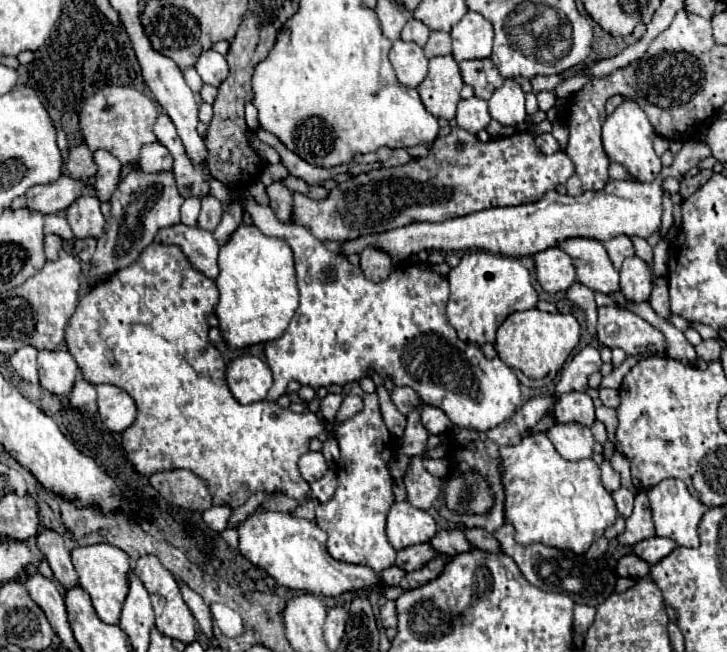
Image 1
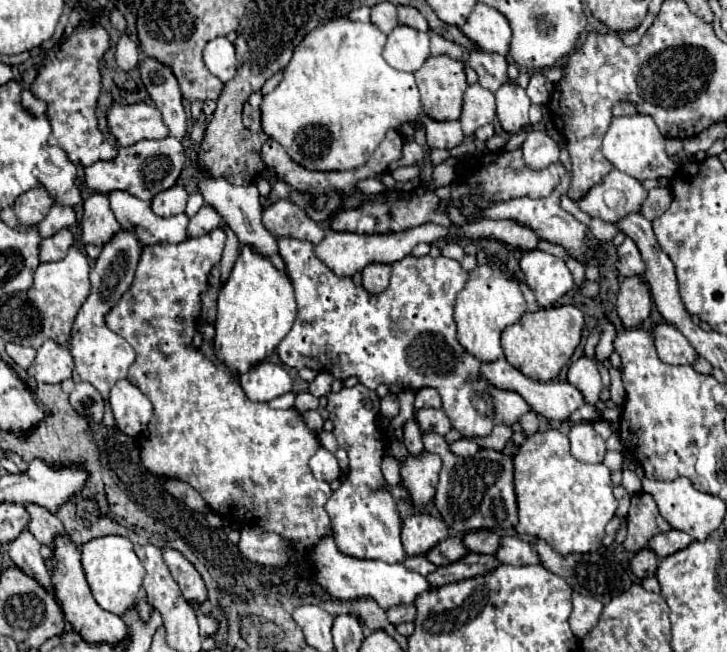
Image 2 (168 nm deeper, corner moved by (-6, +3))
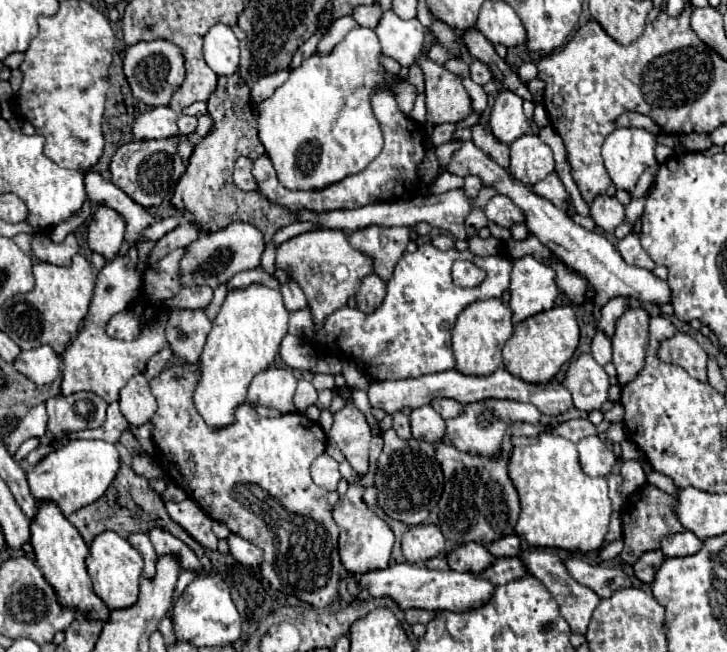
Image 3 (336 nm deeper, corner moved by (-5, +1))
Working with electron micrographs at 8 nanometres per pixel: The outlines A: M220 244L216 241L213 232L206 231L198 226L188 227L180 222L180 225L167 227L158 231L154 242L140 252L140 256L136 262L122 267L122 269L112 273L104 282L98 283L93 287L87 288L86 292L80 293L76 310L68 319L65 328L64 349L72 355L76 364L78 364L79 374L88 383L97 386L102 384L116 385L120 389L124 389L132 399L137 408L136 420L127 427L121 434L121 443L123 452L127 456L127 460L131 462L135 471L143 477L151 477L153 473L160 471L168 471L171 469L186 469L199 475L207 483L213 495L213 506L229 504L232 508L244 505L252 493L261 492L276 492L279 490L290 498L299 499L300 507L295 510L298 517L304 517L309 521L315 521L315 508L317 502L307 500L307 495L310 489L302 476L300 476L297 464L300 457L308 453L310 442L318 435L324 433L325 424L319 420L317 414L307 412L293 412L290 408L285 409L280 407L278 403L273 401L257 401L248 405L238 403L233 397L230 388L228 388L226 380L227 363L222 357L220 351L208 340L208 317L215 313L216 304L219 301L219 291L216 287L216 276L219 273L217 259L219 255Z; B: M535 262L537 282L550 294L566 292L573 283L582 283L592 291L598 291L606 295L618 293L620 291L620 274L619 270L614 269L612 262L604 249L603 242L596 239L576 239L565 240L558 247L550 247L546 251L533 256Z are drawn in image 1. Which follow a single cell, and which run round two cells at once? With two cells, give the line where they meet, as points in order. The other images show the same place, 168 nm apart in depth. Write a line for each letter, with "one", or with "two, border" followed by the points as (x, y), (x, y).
A: two, border (154, 242), (176, 244), (193, 268), (214, 280)
B: two, border (559, 246), (571, 259), (577, 281)

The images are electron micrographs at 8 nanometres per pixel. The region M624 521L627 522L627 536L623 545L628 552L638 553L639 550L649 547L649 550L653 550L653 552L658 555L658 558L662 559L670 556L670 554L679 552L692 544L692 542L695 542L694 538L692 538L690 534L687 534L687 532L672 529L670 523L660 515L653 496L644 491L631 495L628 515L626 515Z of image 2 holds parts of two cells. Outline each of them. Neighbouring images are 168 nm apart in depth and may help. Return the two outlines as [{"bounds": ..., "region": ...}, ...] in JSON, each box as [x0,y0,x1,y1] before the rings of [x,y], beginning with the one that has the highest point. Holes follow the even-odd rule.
[{"bounds":[623,491,672,553],"region":[[[644,491],[631,495],[628,515],[624,521],[627,522],[627,536],[623,545],[625,550],[632,553],[649,547],[651,538],[656,534],[672,529],[670,523],[660,515],[653,496]]]},{"bounds":[649,529,694,559],"region":[[[671,529],[668,532],[663,532],[661,534],[656,534],[651,538],[649,542],[649,550],[658,555],[658,558],[662,559],[670,554],[675,554],[688,545],[692,544],[694,538],[687,534],[687,532],[682,532],[682,530]]]}]

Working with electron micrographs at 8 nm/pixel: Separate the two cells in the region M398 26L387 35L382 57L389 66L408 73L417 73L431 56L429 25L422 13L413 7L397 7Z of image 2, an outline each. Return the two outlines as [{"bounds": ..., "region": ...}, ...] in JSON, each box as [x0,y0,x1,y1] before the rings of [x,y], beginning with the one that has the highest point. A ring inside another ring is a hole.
[{"bounds":[397,5,430,33],"region":[[[399,5],[397,7],[397,15],[399,24],[407,24],[420,32],[430,33],[427,20],[418,9],[406,5]]]},{"bounds":[382,24,431,73],"region":[[[399,24],[387,35],[382,57],[389,66],[408,73],[417,73],[431,56],[429,33],[407,24]]]}]

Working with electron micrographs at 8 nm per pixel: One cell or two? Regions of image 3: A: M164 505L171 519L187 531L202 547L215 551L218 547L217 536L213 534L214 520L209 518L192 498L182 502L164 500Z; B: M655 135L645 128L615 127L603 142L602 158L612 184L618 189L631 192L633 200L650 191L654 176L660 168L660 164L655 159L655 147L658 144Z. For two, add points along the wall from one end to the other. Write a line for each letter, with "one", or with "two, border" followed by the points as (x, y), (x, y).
A: one
B: two, border (655, 162), (640, 174), (635, 185), (629, 191)

